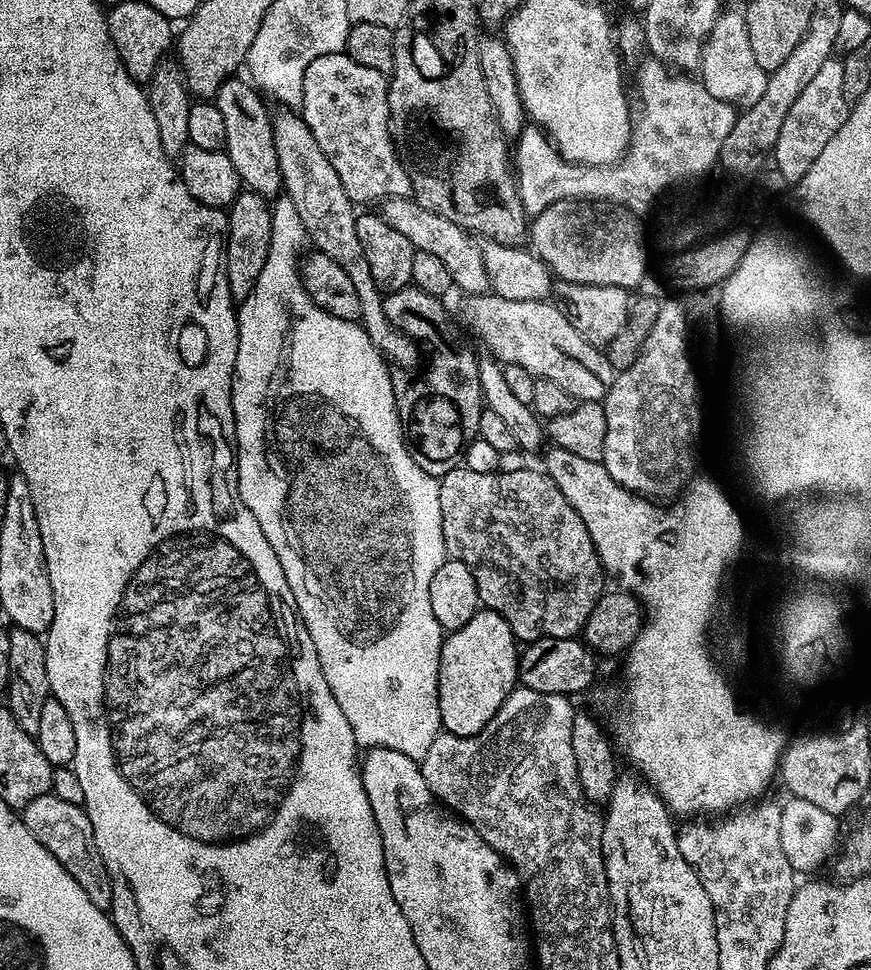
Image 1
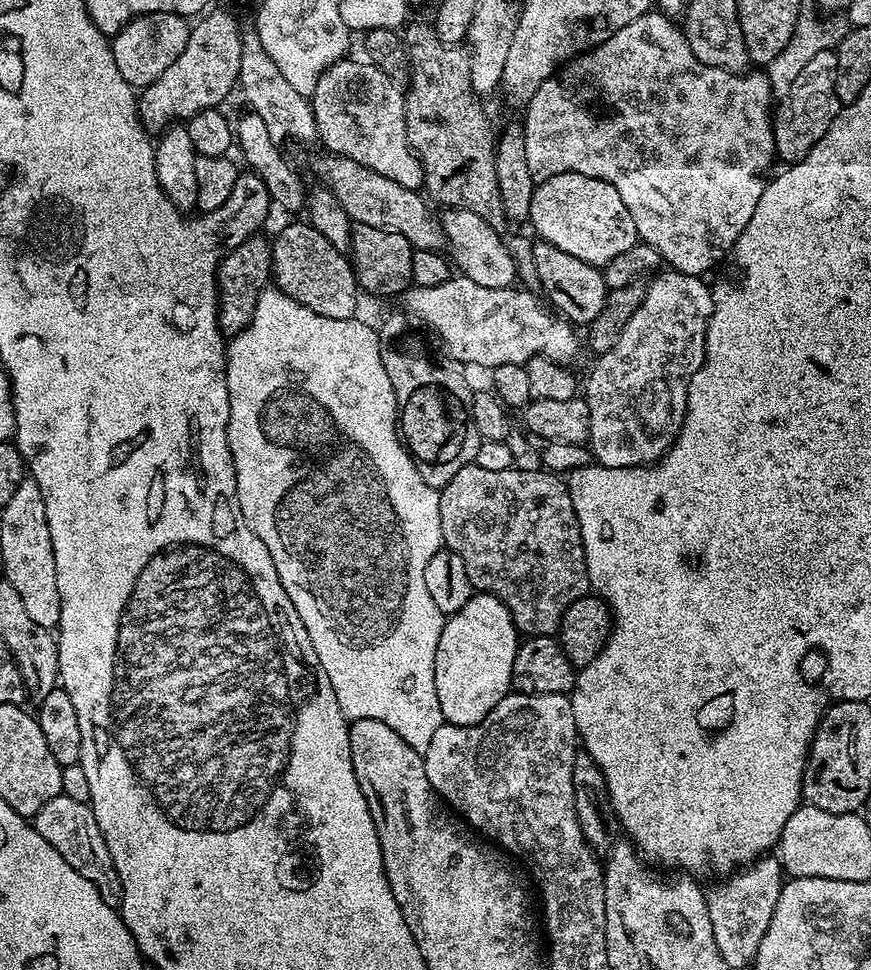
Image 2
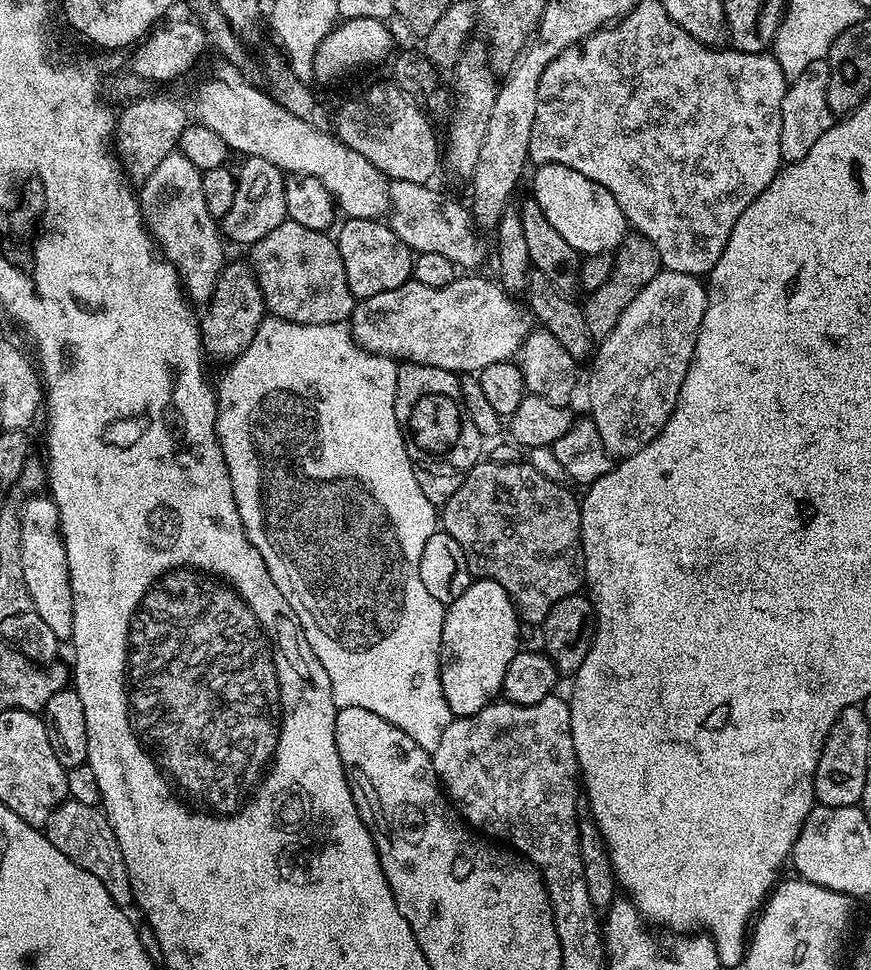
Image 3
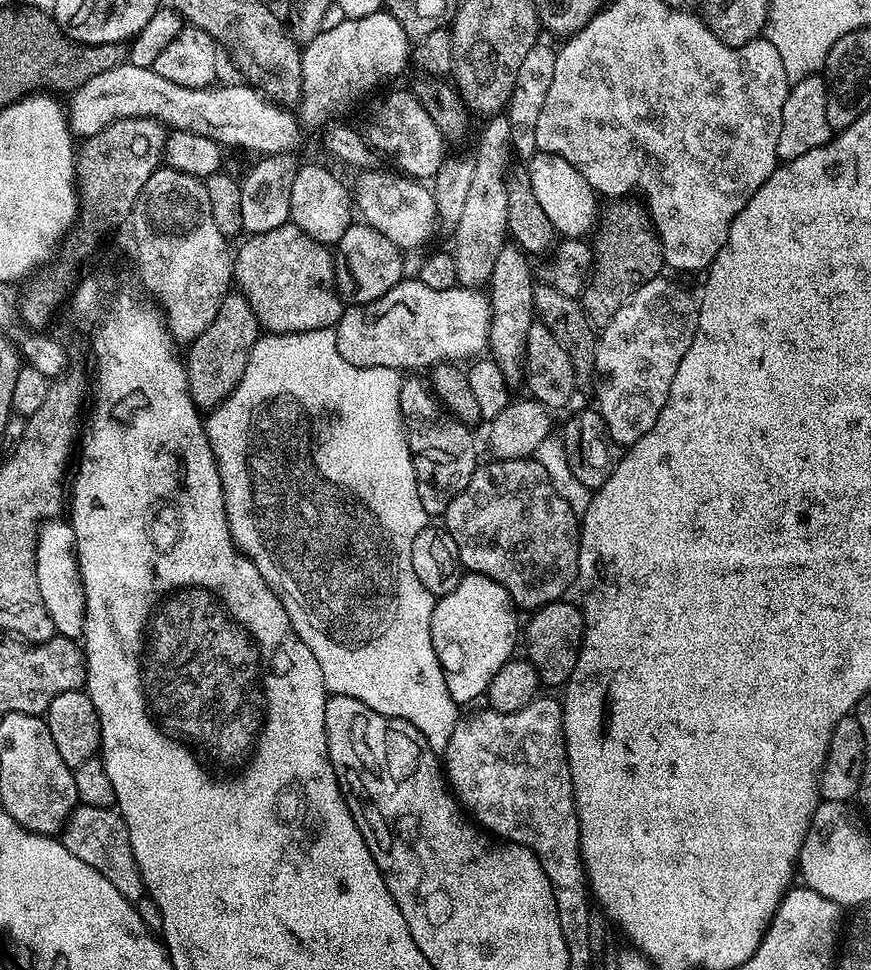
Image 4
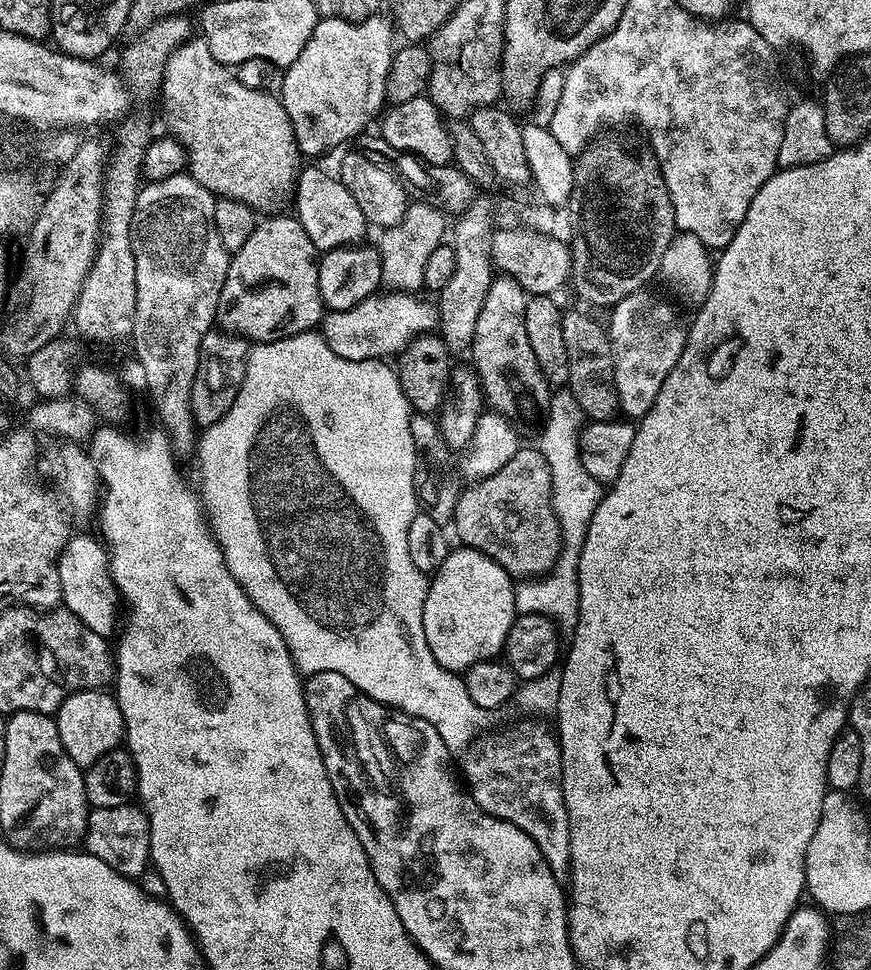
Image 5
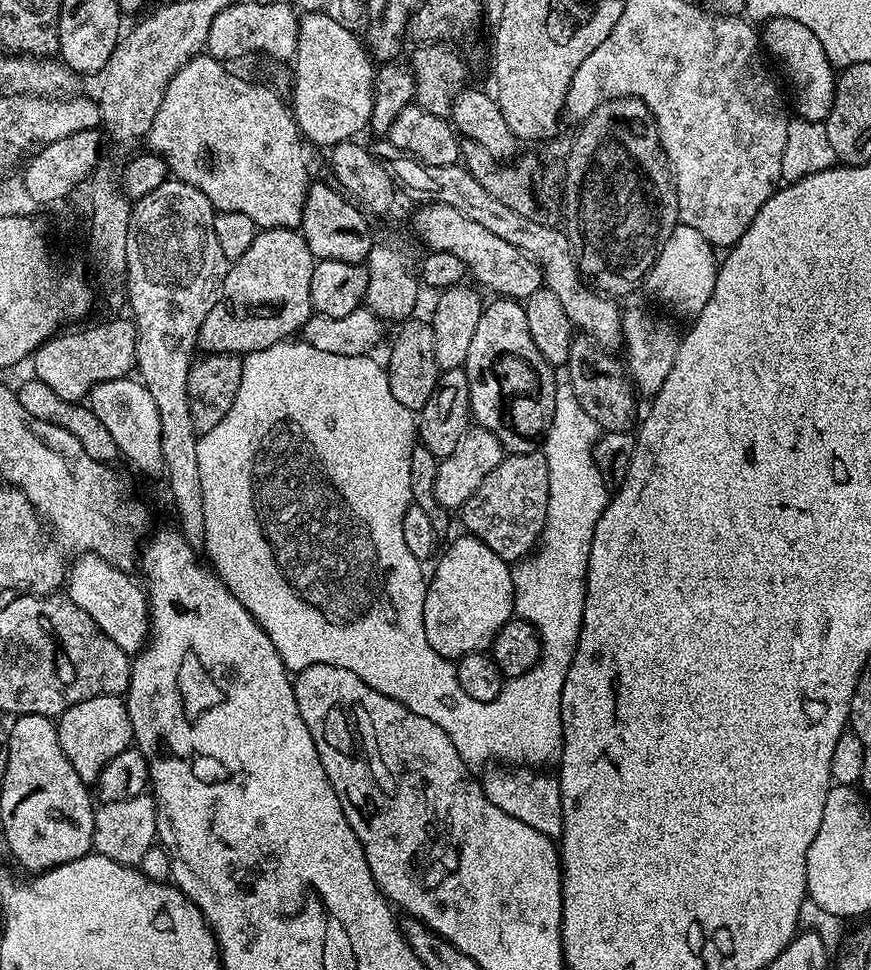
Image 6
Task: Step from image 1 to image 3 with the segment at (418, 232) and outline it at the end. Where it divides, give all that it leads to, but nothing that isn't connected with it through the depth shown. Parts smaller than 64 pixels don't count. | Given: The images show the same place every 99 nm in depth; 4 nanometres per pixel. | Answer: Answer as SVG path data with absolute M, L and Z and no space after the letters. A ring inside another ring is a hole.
M212 80L204 84L196 92L196 101L190 104L190 112L195 123L215 130L233 152L241 152L241 157L261 156L266 162L274 162L286 174L293 176L309 176L318 178L326 190L330 190L332 199L336 201L339 211L349 220L366 218L379 220L388 214L388 185L387 176L380 172L358 150L350 150L331 131L315 128L310 122L302 122L302 118L294 118L290 110L286 110L277 100L272 99L267 91L255 88L252 84L227 84L224 80Z

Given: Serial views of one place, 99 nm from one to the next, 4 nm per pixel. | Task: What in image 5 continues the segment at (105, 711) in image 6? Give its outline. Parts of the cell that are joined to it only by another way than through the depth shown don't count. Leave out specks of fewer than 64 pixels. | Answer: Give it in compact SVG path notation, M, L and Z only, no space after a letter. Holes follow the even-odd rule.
M108 690L75 692L62 702L62 706L54 714L58 726L58 738L70 754L70 758L80 769L90 767L102 754L115 752L124 740L124 719L113 693Z

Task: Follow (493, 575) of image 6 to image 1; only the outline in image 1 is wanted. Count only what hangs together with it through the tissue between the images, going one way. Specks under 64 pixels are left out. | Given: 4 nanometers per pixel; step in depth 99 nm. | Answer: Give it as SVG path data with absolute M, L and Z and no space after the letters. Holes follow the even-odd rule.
M481 607L463 626L458 630L447 633L444 638L444 645L440 648L440 665L438 666L438 710L440 711L441 729L455 736L473 736L478 734L494 718L494 714L506 702L506 698L512 693L513 688L518 684L518 641L516 636L510 630L506 618L494 610Z

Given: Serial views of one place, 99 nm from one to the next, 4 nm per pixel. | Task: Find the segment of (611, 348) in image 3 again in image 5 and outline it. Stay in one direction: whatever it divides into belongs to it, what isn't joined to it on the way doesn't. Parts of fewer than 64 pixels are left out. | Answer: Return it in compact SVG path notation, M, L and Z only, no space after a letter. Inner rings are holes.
M641 290L622 298L622 302L618 302L611 309L612 317L606 320L608 341L612 347L612 381L616 387L616 402L619 411L628 418L642 417L648 413L650 406L654 406L654 398L658 398L658 390L662 390L666 374L670 374L678 358L682 358L682 350L688 337L688 328L685 321L684 324L680 321L675 306L667 304L662 297L648 291Z

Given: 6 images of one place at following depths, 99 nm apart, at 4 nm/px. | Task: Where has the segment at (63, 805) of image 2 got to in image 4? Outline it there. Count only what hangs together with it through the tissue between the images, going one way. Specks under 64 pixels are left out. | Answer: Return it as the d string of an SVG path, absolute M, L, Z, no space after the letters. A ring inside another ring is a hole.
M80 804L68 816L68 820L62 829L62 842L74 858L82 858L86 866L94 866L118 894L122 894L127 900L135 902L145 895L144 883L138 870L138 862L134 862L134 850L130 846L130 834L126 822L119 811L112 808L95 808Z

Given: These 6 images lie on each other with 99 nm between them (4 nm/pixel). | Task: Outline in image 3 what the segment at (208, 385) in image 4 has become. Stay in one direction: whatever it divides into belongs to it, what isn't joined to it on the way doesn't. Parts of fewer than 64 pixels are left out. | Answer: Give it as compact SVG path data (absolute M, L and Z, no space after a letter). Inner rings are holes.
M225 263L220 270L220 277L216 279L216 289L212 291L212 297L208 299L199 317L200 341L204 347L205 357L209 361L237 360L242 350L246 350L246 346L254 342L254 334L258 334L258 326L263 322L265 315L262 290L258 286L256 273L252 271L251 263Z

